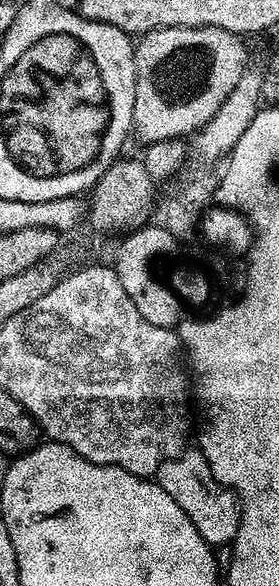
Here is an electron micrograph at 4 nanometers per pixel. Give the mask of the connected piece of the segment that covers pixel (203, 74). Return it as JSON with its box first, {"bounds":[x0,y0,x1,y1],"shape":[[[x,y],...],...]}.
{"bounds":[132,27,251,145],"shape":[[[159,27],[136,40],[135,57],[135,109],[132,130],[148,145],[164,139],[192,136],[202,124],[215,115],[219,105],[227,101],[235,89],[251,55],[245,52],[246,40],[218,27]]]}

